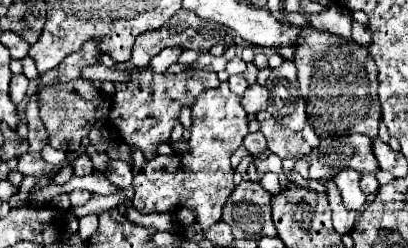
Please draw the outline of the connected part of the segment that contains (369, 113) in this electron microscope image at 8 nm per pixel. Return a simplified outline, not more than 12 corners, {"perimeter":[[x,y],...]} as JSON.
{"perimeter":[[300,29],[294,65],[318,137],[378,135],[364,45]]}

